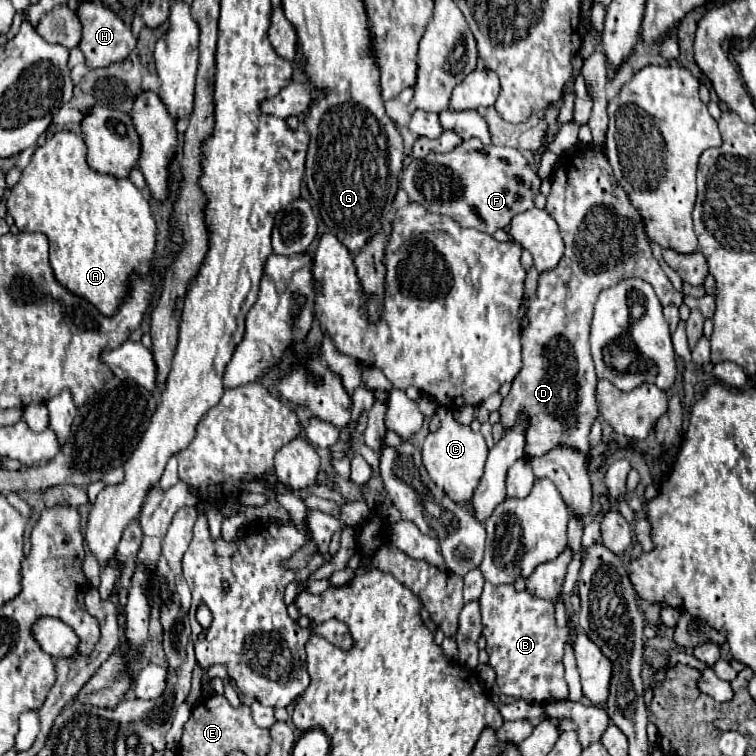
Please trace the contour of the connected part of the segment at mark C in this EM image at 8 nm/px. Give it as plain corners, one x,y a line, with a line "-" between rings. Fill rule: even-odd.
438,409
440,417
440,427
434,433
428,433
422,445
422,461
424,467
430,475
430,479
444,489
444,493
454,501
454,503
466,503
472,499
474,489
482,477
488,447
484,443
482,433
474,433
470,425
462,425
452,417
452,411
448,409

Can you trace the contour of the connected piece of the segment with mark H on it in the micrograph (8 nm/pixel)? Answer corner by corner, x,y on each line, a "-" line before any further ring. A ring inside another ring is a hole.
82,3
78,7
78,19
82,23
82,41
80,41
80,49
86,57
86,65
90,69
96,69
96,67
106,67
106,65
112,65
112,63
118,63
118,61
124,61
136,47
136,37
132,35
130,27
126,27
126,23
114,15
110,9
102,7
102,5
96,5
96,3
-
84,7
94,7
90,11
90,15
86,15
86,21
84,21

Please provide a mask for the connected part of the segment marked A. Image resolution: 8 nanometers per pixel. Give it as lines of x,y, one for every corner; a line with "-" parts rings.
72,131
56,133
34,151
30,165
22,171
20,183
10,191
6,207
20,231
40,231
48,237
50,265
56,279
68,291
90,301
106,317
112,317
128,297
130,277
146,277
150,273
156,245
156,223
148,199
130,183
130,179
116,179
92,171
86,163
84,139

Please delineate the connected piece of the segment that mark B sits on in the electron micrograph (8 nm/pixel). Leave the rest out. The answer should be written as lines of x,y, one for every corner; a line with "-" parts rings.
486,583
478,599
482,613
482,635
486,637
486,653
496,671
498,691
514,699
528,699
538,703
568,699
568,685
564,681
564,645
574,641
568,627
556,627
554,603
538,599
528,591
514,591
512,585

